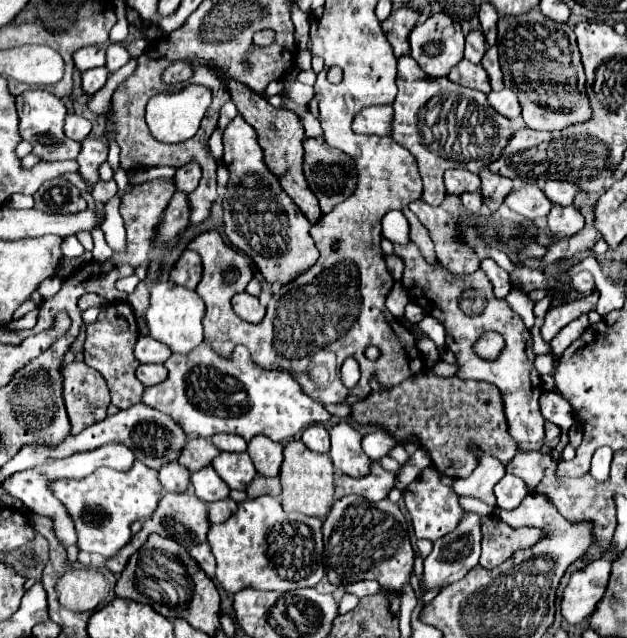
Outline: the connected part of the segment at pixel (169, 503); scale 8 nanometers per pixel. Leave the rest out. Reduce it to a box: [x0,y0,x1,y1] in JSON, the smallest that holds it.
[106,491,210,577]

